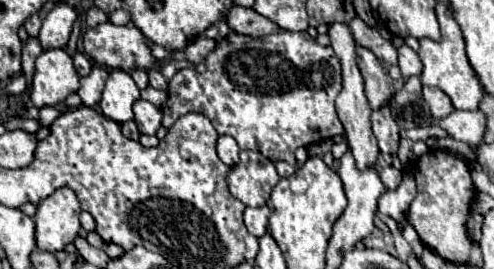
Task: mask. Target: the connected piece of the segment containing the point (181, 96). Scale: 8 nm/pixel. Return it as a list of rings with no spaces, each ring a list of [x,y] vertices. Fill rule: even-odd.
[[[230,32],[208,56],[202,74],[184,68],[170,80],[168,100],[162,106],[162,126],[170,128],[184,114],[198,112],[212,122],[218,134],[230,134],[240,148],[258,150],[270,160],[284,160],[296,166],[294,152],[300,146],[310,146],[320,142],[320,138],[334,138],[344,132],[334,108],[336,94],[340,94],[340,60],[330,46],[320,46],[306,32],[278,32],[262,38]]]

